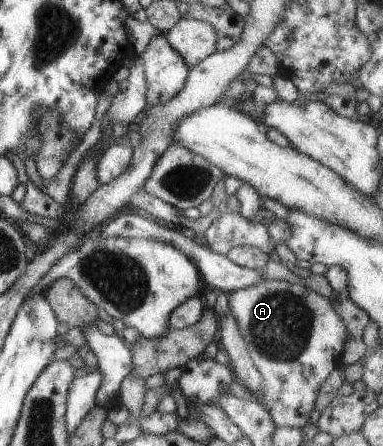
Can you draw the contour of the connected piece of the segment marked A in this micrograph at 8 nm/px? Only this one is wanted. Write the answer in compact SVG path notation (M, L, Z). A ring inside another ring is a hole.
M266 279L250 288L242 288L229 294L228 302L248 354L263 377L265 387L260 400L270 410L276 427L304 428L315 408L318 388L340 364L348 336L344 320L338 316L330 299L302 284L291 284L284 280Z

